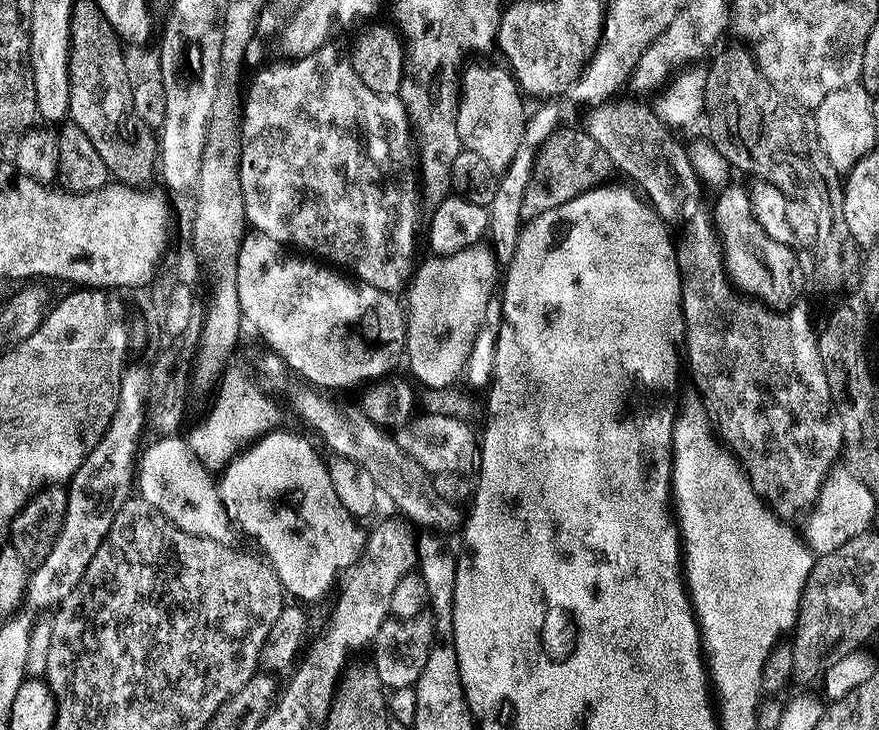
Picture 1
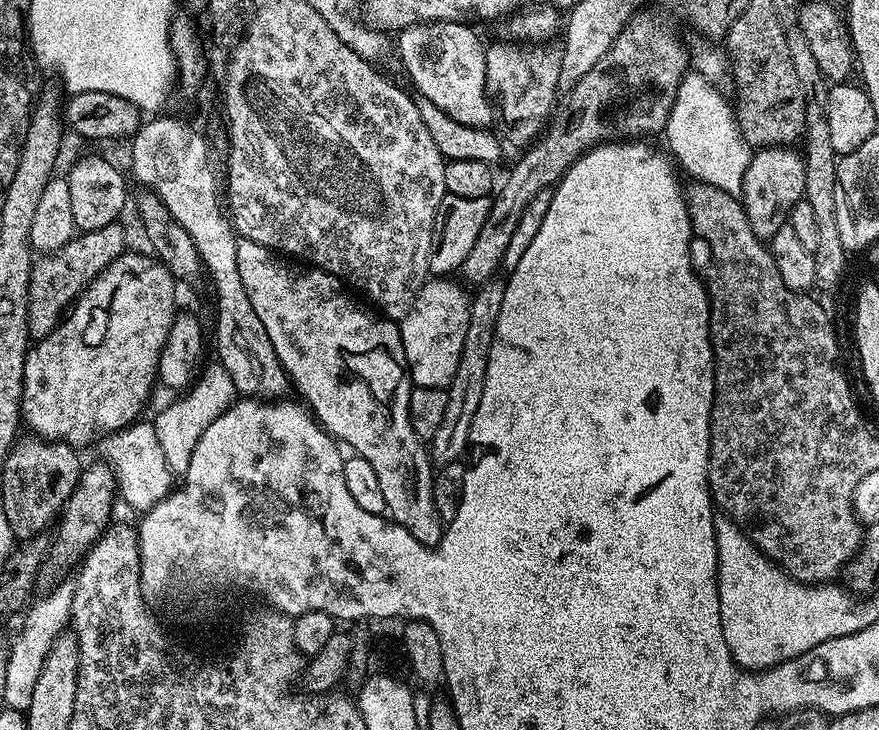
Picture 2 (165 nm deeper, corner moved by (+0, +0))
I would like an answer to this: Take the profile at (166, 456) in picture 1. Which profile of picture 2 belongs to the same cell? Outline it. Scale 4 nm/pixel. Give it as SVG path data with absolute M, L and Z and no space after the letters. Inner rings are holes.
M137 422L120 432L107 433L99 441L99 444L101 443L99 459L116 475L119 499L136 514L148 512L158 502L162 502L162 498L166 498L174 488L174 475L159 448L155 426L152 422L144 423Z

